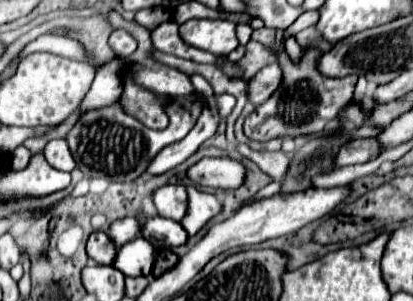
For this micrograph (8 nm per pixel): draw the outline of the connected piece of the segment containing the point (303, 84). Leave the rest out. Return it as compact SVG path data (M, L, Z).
M286 51L278 53L278 63L284 69L284 81L282 87L272 93L272 97L258 105L256 111L252 111L244 121L244 133L248 139L256 141L268 141L272 137L304 137L308 133L322 131L330 121L336 119L342 105L346 105L356 87L356 75L348 75L342 79L330 79L318 73L314 61L306 61L300 67L294 67L290 71L290 59Z

